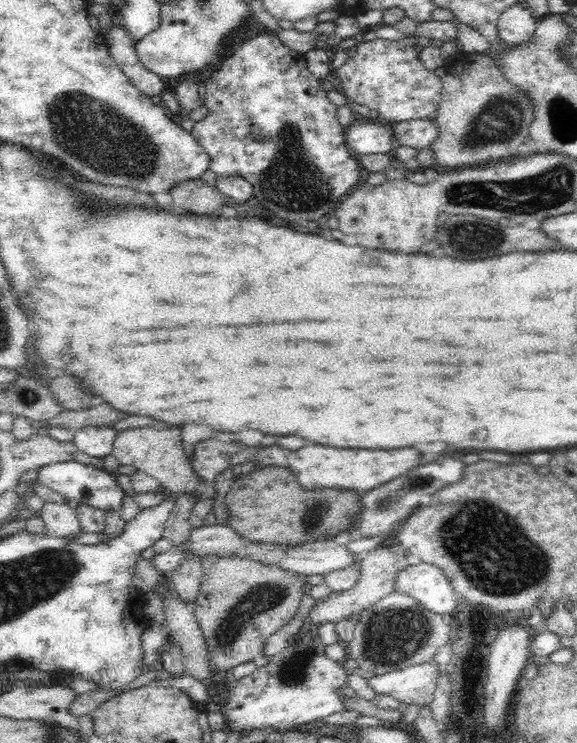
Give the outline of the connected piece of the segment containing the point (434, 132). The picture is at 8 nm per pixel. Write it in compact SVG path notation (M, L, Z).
M432 117L391 123L391 128L394 131L397 147L406 146L416 151L430 146L440 132L440 127L436 125Z

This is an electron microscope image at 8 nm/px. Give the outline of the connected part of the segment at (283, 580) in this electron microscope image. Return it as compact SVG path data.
M203 556L202 582L200 594L192 605L194 617L206 641L208 661L214 669L231 670L240 664L251 662L262 655L265 643L275 632L289 624L289 620L299 612L299 604L306 594L306 576L282 570L275 564L260 564L245 556Z

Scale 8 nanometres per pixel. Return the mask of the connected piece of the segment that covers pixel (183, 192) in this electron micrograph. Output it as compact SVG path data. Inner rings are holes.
M201 177L188 182L178 182L170 196L173 201L169 210L179 215L180 213L196 213L196 215L222 216L223 196L218 190L209 186Z

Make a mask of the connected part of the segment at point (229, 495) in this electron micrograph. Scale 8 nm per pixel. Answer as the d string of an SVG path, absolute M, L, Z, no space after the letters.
M268 466L266 470L258 468L250 474L242 475L234 480L224 497L228 508L227 524L238 533L254 543L268 543L269 545L297 545L310 541L334 539L340 540L338 534L349 534L355 523L355 516L362 510L361 493L357 490L342 490L340 488L318 488L310 490L299 485L290 470Z

